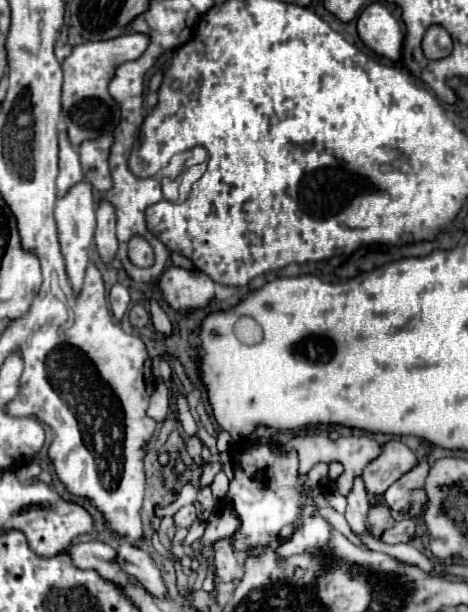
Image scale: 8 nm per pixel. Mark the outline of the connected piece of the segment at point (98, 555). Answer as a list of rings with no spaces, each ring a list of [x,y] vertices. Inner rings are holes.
[[[101,541],[73,543],[71,547],[67,547],[67,553],[73,557],[73,563],[81,569],[95,569],[101,577],[117,585],[129,583],[129,575],[121,569],[117,561],[117,551]]]

